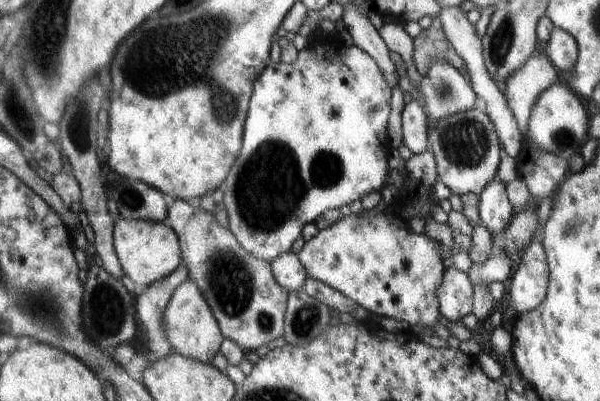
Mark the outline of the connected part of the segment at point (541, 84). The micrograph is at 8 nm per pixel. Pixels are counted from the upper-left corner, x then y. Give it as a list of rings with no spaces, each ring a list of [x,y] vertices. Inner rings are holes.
[[[535,53],[518,71],[514,71],[514,74],[504,81],[506,84],[504,97],[508,109],[512,111],[522,134],[528,129],[532,105],[538,95],[544,93],[559,79],[559,73],[549,59]]]

